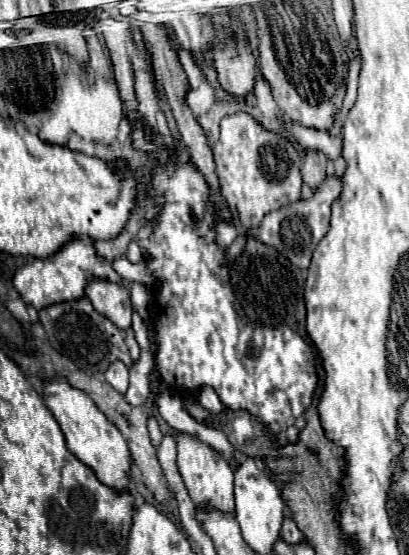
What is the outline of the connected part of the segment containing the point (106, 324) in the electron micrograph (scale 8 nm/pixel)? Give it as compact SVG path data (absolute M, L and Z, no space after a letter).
M89 299L57 303L47 309L41 309L39 321L43 323L43 329L47 333L51 347L61 355L67 355L85 373L91 373L91 375L103 373L117 359L123 361L129 369L135 365L135 361L129 357L129 349L125 345L121 329L117 329L117 325L113 325L107 317L97 313Z

